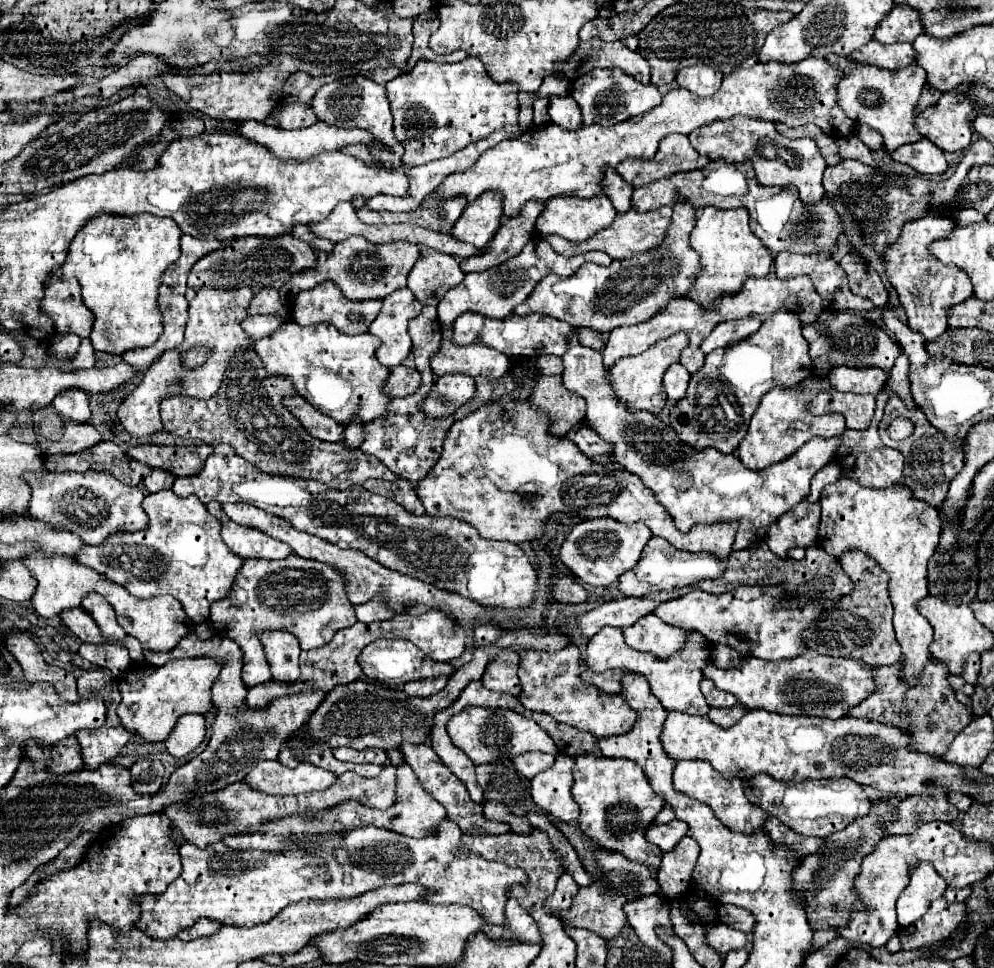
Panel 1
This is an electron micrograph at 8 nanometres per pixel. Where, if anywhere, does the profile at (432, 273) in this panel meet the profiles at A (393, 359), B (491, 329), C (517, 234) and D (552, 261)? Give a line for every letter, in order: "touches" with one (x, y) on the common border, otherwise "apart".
A: touches (415, 296)
B: apart
C: touches (460, 268)
D: touches (450, 289)

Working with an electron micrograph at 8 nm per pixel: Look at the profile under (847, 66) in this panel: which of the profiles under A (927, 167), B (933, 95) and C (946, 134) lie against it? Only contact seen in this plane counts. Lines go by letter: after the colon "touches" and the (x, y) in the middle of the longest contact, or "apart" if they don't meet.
A: touches (901, 145)
B: touches (919, 97)
C: touches (916, 128)

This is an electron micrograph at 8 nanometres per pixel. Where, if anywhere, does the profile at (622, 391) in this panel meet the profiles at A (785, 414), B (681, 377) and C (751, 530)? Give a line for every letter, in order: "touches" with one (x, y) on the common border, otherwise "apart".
A: apart
B: touches (663, 383)
C: touches (620, 402)

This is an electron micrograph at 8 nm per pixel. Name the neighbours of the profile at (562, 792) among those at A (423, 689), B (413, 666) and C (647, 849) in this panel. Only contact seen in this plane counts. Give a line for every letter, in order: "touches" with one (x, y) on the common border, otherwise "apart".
A: apart
B: apart
C: touches (572, 786)

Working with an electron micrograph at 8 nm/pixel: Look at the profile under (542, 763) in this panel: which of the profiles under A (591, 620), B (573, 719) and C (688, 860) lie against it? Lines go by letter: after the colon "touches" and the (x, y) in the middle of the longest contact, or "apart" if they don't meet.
A: apart
B: apart
C: apart

